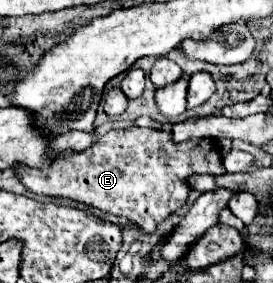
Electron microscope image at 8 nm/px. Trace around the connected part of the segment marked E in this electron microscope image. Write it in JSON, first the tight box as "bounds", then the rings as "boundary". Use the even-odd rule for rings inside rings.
{"bounds":[16,125,224,233],"boundary":[[[138,125],[108,131],[86,151],[64,151],[48,171],[36,171],[18,163],[16,177],[36,195],[64,197],[116,217],[126,217],[142,233],[154,233],[172,213],[186,205],[192,191],[188,177],[194,173],[224,175],[220,147],[214,139],[188,139],[174,143],[172,133]]]}

